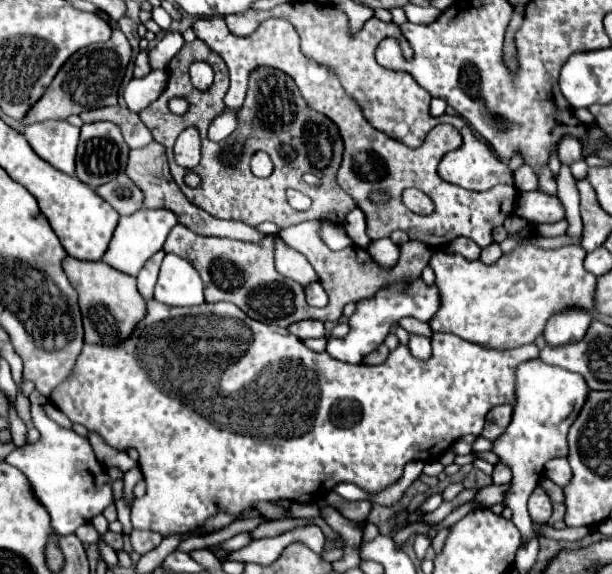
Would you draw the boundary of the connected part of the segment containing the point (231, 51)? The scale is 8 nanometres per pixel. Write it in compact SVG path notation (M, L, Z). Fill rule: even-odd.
M221 16L215 18L197 18L193 22L193 28L197 32L197 38L209 44L227 64L229 74L231 74L231 86L223 98L225 110L211 122L208 129L208 138L213 142L224 141L237 127L237 110L243 106L245 92L247 92L247 76L253 68L257 66L273 66L289 74L295 84L299 86L303 98L307 104L329 116L341 132L341 138L345 142L345 154L343 154L343 164L337 174L339 186L353 196L357 206L365 212L367 218L367 236L369 240L379 240L391 236L393 230L405 230L409 234L409 240L421 240L423 244L429 244L433 250L445 248L451 240L457 236L467 236L475 240L481 248L489 246L493 242L493 228L501 226L507 216L511 216L515 208L515 198L517 190L515 186L495 186L487 192L473 192L465 190L461 186L453 186L445 182L437 174L439 160L461 146L461 134L451 126L451 124L437 124L425 138L423 146L419 148L409 148L383 132L375 130L363 116L361 108L357 102L343 90L337 74L323 64L315 64L309 56L301 52L299 46L299 36L295 28L281 20L281 18L269 18L265 20L253 34L241 38L229 32L225 20ZM359 156L365 156L361 162ZM405 188L419 188L425 192L433 204L435 210L429 216L419 216L413 214L405 204L401 202L401 192ZM371 192L389 192L391 202L389 204L373 204L369 200Z

